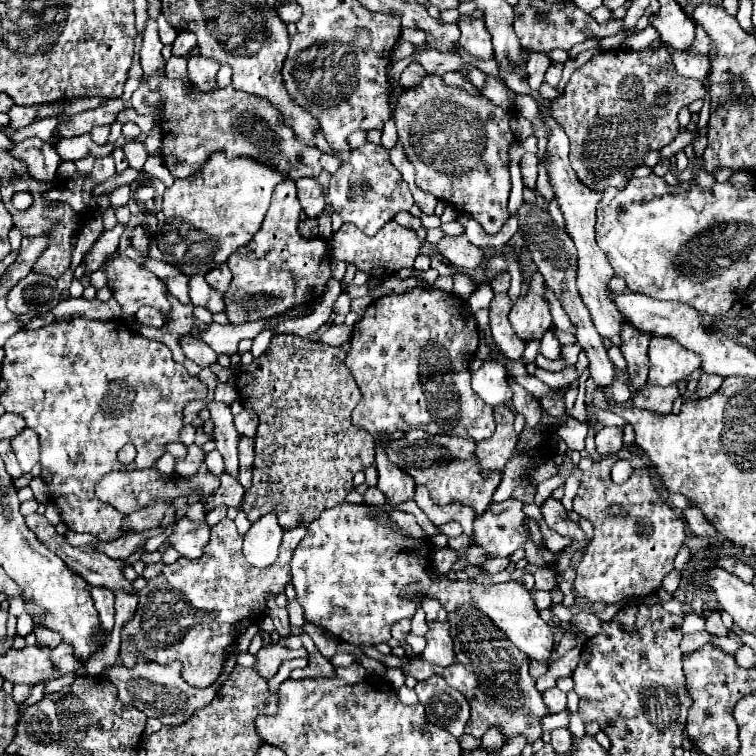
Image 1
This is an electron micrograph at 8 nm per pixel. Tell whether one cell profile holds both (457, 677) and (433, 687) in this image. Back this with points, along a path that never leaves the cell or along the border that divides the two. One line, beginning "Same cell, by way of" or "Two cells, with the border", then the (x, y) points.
Two cells, with the border (418, 683), (437, 675), (444, 678), (449, 686), (452, 686), (465, 696), (470, 706), (470, 718), (464, 733)

